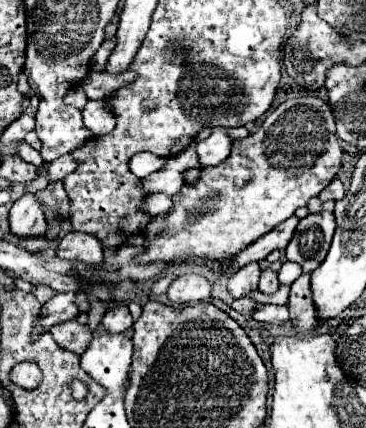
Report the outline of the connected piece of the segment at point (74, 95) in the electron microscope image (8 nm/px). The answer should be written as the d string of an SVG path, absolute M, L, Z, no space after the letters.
M77 86L77 88L73 88L73 90L69 90L67 94L65 94L65 104L71 104L71 106L77 106L79 110L83 110L83 106L87 104L87 96L85 96L85 92Z

